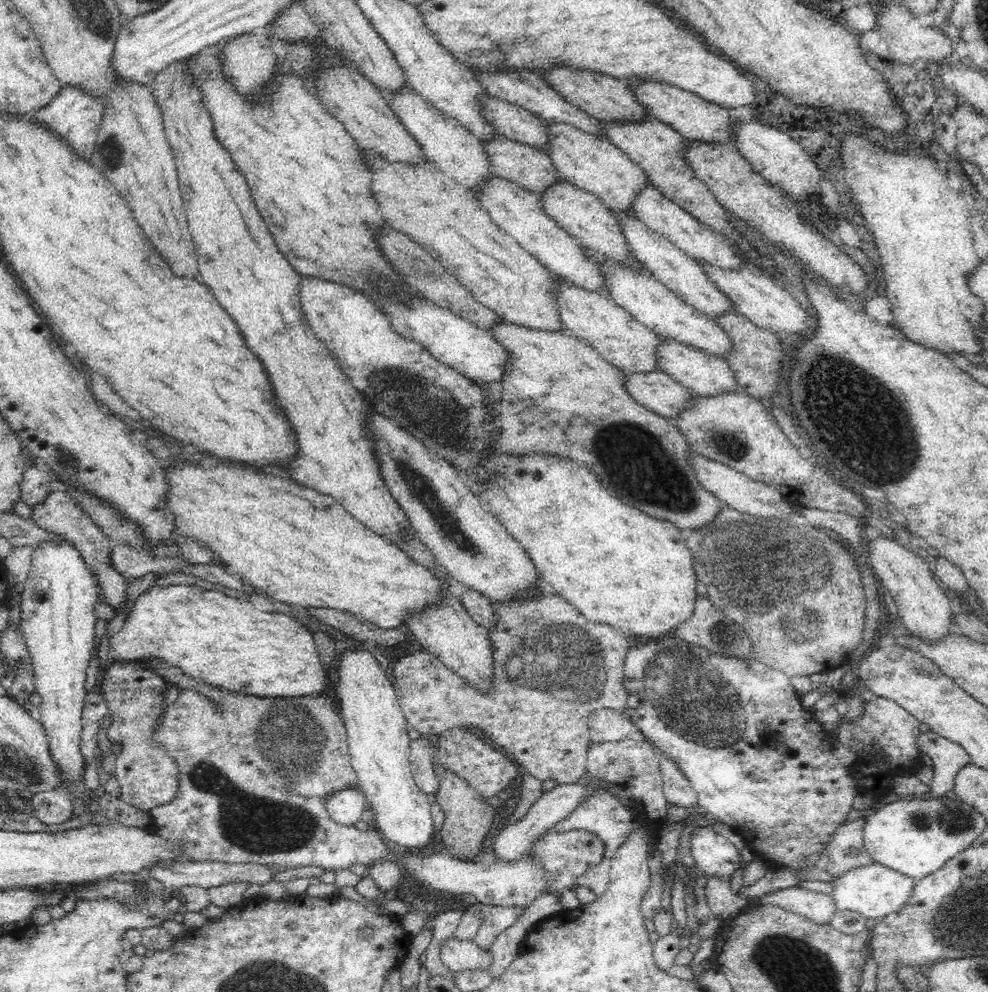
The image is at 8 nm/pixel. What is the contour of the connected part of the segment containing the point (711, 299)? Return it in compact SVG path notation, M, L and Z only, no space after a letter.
M613 211L614 216L620 223L622 234L628 245L631 255L650 275L659 280L668 290L671 290L686 304L692 305L698 312L710 317L718 316L722 313L738 313L732 301L716 288L715 283L710 280L703 271L700 261L688 256L672 242L664 238L661 234L650 230L644 223L636 217L630 217L626 211Z

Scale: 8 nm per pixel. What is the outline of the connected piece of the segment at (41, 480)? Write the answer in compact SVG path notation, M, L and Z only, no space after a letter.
M40 463L30 465L20 481L20 499L34 508L40 501L50 496L49 492L56 489L55 479Z

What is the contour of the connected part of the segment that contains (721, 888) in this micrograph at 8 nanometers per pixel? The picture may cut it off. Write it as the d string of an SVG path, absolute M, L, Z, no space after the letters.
M707 877L704 896L712 914L719 918L734 918L748 908L747 899L736 892L737 882L722 877Z

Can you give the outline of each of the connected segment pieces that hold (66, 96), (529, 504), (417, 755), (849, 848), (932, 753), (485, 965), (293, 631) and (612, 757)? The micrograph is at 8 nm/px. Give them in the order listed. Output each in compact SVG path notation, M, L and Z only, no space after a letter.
M63 86L62 92L48 104L24 115L24 119L46 123L46 127L54 131L56 135L60 135L79 158L89 161L95 149L98 131L100 124L102 124L102 116L104 116L104 103L102 103L100 97L95 97L92 93L85 92L81 88Z
M544 453L504 458L502 463L495 464L493 481L486 481L481 492L477 491L488 513L524 548L541 576L541 590L548 595L560 595L588 620L608 624L625 637L633 634L656 639L673 635L676 625L692 616L698 576L687 545L688 530L621 502L580 461Z
M422 734L423 737L410 742L409 759L411 762L412 777L414 783L426 794L435 794L439 787L438 776L434 772L432 763L433 750L430 747L430 735Z
M865 817L842 823L824 850L813 860L815 866L830 872L834 877L839 877L853 868L876 863L861 842L864 823Z
M932 731L918 734L916 746L920 754L930 756L934 766L930 793L917 796L922 800L944 797L945 793L954 788L955 776L960 768L972 763L970 755L964 748Z
M454 935L440 944L442 964L453 971L489 969L491 950L483 950L473 940L460 940Z
M154 584L133 601L131 611L124 620L122 630L110 639L108 655L113 661L136 660L146 665L149 664L150 660L159 658L163 664L167 664L168 666L171 664L176 668L180 668L183 674L194 680L203 680L210 686L215 686L220 690L227 690L228 692L244 692L244 694L262 696L264 698L278 696L288 696L288 698L294 698L294 696L313 696L328 688L330 678L327 673L331 668L323 668L321 658L319 658L319 654L316 652L317 646L314 646L316 642L314 642L314 638L312 638L312 632L306 630L306 628L308 627L304 626L300 621L296 621L294 617L276 611L260 611L254 608L252 603L249 603L247 600L230 597L221 591L203 590L199 585L176 584L162 587Z
M626 737L619 739L618 742L605 740L601 743L592 744L587 752L586 768L586 772L595 780L600 779L622 784L631 793L637 804L645 810L648 820L666 819L667 800L663 792L660 761L654 754L652 744L648 741L636 741Z

